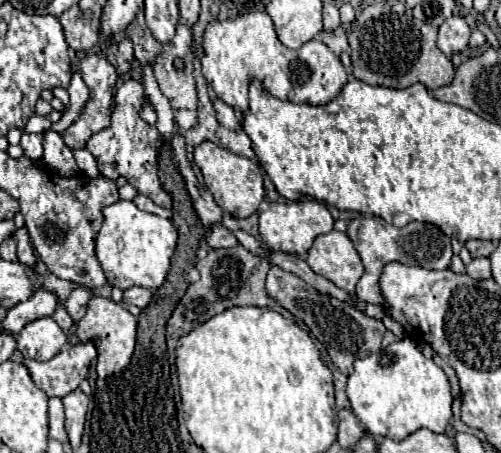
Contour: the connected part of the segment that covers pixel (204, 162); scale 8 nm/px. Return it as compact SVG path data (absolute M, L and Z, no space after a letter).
M204 141L202 145L196 147L194 151L194 161L202 171L204 183L208 191L214 195L216 203L232 213L234 217L250 217L260 209L260 203L264 199L264 183L262 183L262 171L260 165L248 157L236 155L212 141Z

